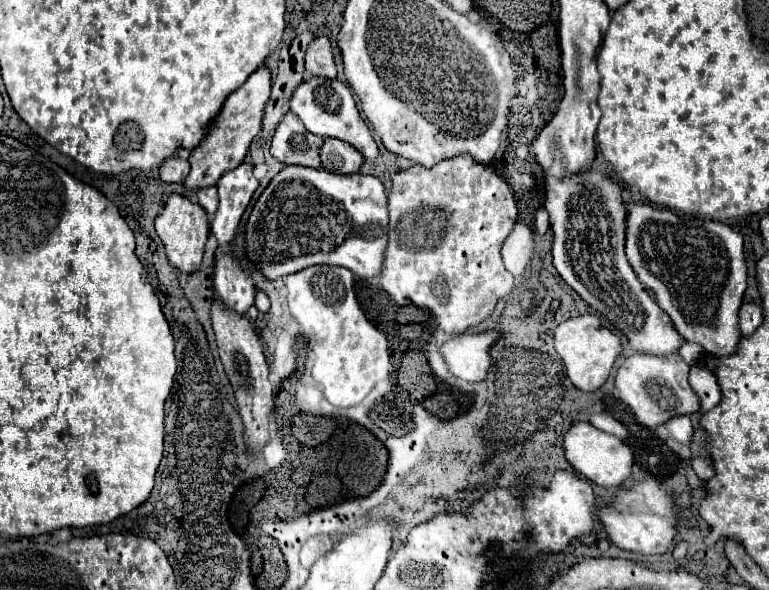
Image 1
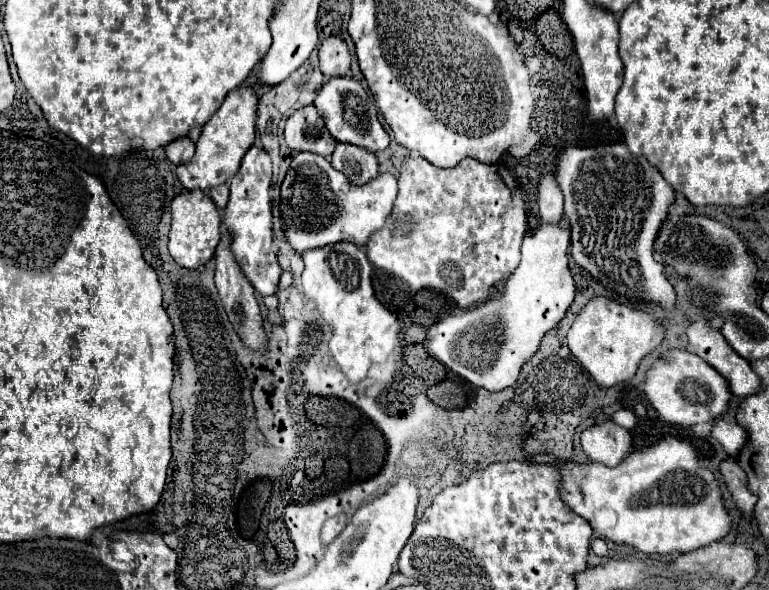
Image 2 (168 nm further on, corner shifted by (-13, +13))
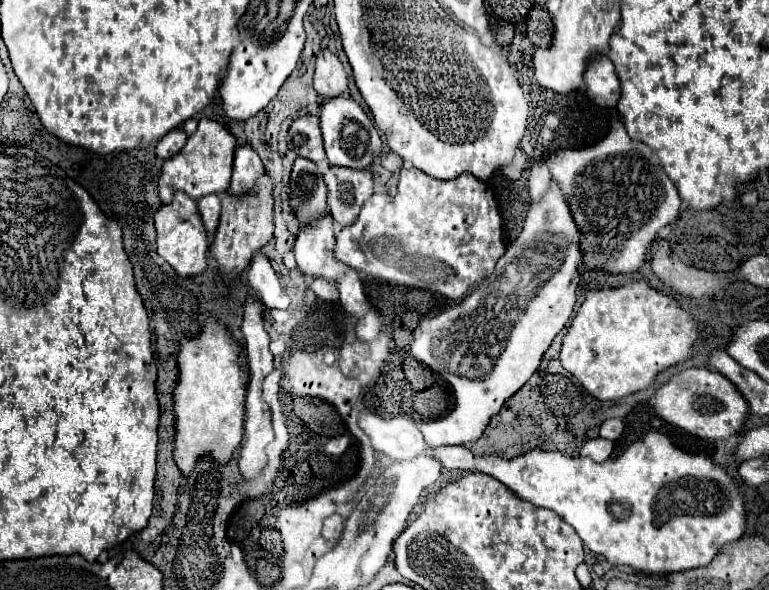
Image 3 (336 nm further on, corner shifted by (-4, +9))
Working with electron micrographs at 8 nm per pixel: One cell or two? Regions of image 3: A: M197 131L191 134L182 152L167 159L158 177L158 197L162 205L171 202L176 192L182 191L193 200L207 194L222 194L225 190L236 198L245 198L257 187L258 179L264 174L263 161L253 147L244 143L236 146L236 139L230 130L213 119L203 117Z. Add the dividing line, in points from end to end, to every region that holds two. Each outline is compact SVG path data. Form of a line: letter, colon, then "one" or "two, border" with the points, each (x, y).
A: two, border (236, 146), (233, 151), (228, 189)

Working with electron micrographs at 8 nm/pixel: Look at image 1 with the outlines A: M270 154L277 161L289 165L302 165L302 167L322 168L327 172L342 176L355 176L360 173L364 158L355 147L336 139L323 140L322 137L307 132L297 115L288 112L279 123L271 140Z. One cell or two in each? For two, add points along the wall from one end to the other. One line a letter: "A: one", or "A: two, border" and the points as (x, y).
A: two, border (324, 140), (319, 149), (321, 167)

